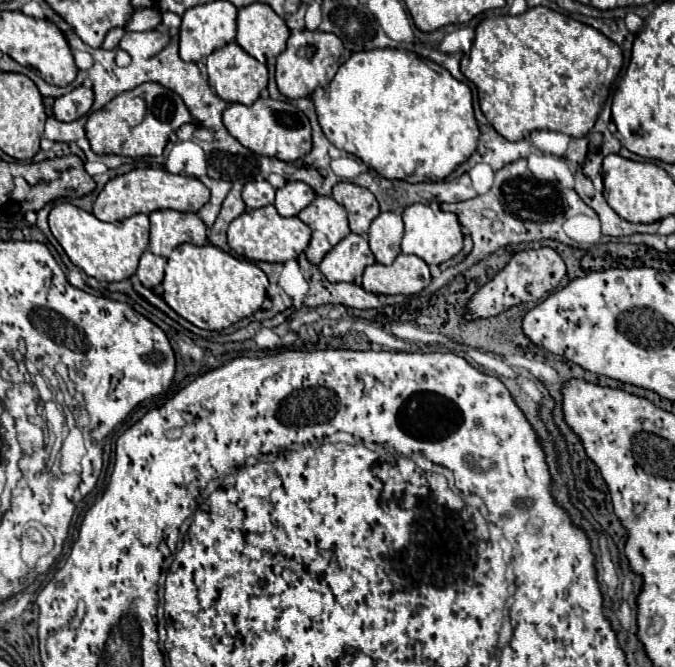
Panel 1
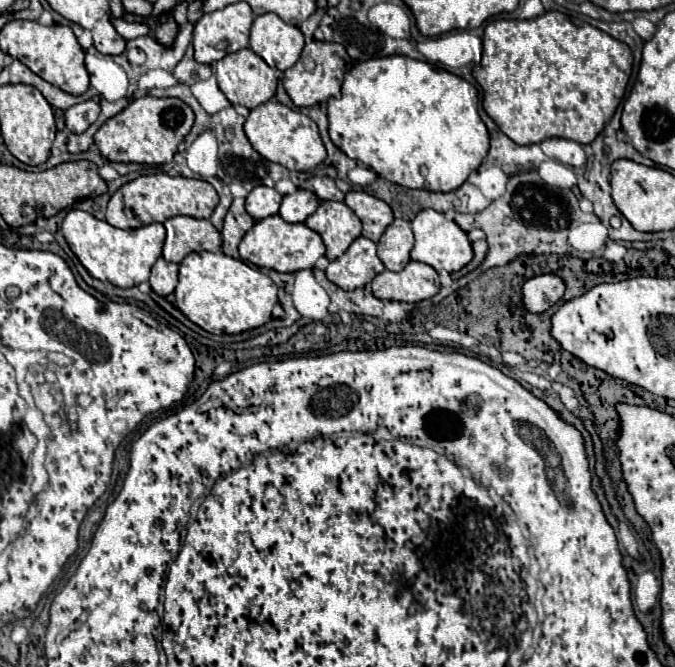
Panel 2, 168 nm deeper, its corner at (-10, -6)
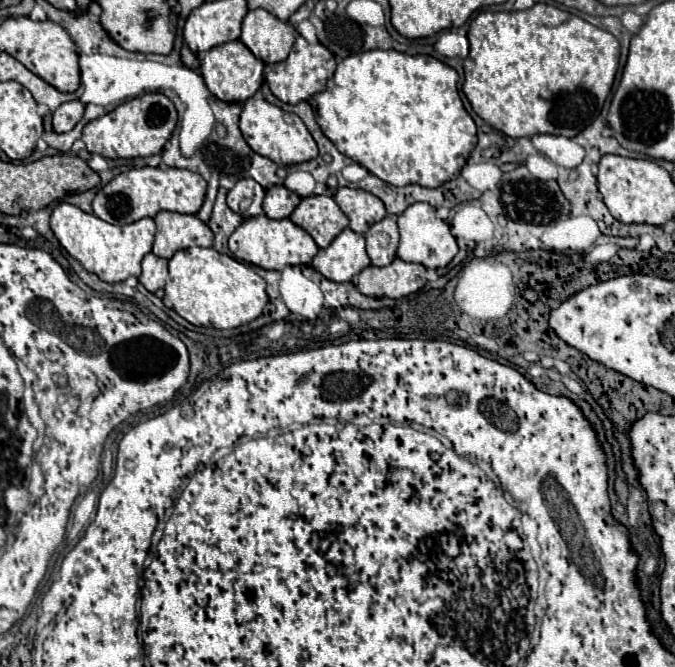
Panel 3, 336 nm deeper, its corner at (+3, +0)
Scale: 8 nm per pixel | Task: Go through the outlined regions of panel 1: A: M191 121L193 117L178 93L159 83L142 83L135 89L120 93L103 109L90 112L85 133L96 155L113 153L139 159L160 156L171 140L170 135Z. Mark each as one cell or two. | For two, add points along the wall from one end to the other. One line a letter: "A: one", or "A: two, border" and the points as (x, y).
A: one

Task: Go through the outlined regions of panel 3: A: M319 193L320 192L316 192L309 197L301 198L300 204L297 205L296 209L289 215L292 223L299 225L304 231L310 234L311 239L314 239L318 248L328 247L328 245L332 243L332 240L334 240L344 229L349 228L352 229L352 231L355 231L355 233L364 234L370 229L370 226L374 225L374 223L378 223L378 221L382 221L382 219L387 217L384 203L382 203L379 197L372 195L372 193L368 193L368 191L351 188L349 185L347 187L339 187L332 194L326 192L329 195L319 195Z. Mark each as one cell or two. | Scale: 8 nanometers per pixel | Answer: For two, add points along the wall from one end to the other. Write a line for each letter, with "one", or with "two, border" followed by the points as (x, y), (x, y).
A: two, border (332, 194), (335, 203), (348, 219), (349, 227)

